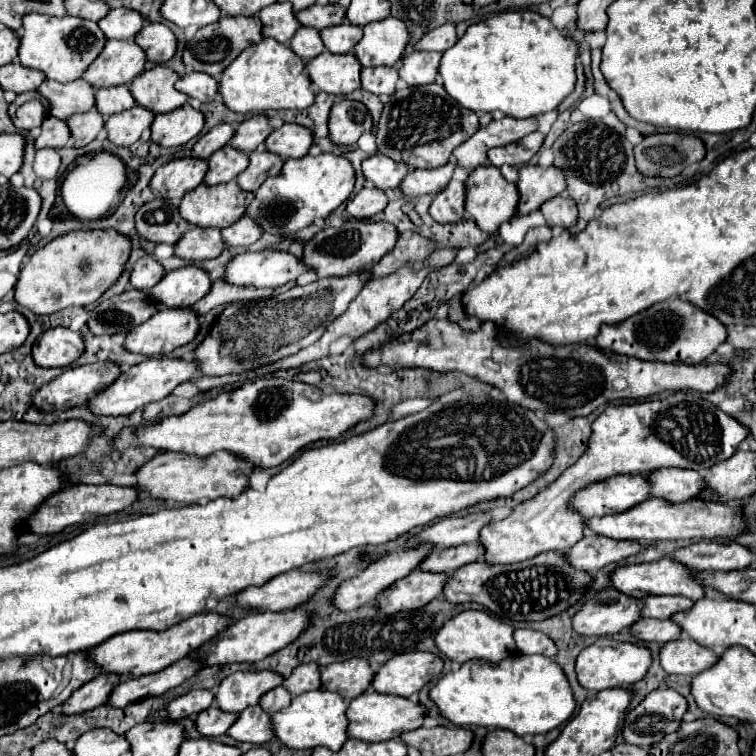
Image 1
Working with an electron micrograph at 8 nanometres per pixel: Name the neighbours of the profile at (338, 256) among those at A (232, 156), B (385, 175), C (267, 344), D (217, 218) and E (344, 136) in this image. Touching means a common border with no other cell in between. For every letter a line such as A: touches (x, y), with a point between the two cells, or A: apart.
A: apart
B: apart
C: touches (343, 275)
D: apart
E: apart

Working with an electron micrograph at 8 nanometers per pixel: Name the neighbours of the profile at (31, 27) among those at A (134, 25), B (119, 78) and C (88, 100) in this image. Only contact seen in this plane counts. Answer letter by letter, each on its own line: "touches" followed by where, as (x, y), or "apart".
A: touches (101, 30)
B: touches (94, 59)
C: touches (61, 81)

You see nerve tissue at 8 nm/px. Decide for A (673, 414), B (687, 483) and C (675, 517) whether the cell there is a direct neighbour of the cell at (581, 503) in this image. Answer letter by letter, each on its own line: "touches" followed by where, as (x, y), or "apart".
A: touches (595, 481)
B: touches (648, 485)
C: touches (618, 512)

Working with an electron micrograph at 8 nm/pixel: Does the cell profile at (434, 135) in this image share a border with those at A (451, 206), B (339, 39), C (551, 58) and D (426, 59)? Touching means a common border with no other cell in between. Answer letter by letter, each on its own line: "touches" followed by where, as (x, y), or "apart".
A: apart
B: apart
C: touches (454, 99)
D: touches (418, 86)

